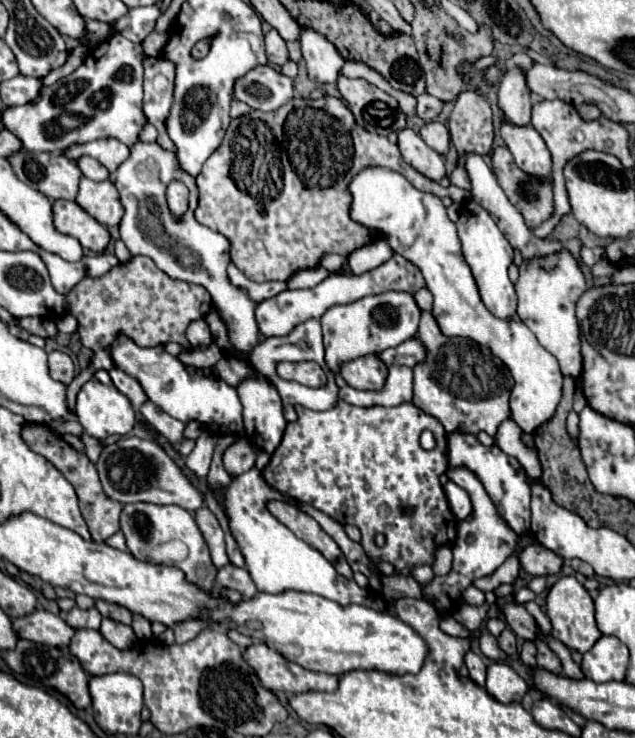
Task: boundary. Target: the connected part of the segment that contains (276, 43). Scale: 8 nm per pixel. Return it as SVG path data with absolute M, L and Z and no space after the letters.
M272 29L266 35L266 55L268 55L268 61L278 67L282 67L290 59L288 49L286 49L286 41L280 37L280 33L276 29Z

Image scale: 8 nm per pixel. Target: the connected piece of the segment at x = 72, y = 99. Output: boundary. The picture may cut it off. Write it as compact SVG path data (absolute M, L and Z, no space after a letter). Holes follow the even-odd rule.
M114 33L114 39L100 43L92 51L106 53L102 57L96 57L96 53L86 55L82 65L74 73L42 91L40 103L8 107L2 113L4 127L20 137L28 151L62 153L72 143L88 143L102 137L114 137L128 147L138 143L138 135L148 123L146 115L142 113L142 61L146 53L142 51L142 45L134 45L120 33ZM64 113L76 113L84 119L84 123L76 129L66 131L58 121Z

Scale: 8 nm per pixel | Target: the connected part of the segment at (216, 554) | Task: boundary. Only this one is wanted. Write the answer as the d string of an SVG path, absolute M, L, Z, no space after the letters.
M202 507L198 511L194 511L194 519L196 519L196 525L210 549L210 557L212 557L212 563L220 569L224 565L230 563L228 555L226 555L226 547L224 547L224 531L218 523L218 519L214 517L214 513L208 509L208 507Z

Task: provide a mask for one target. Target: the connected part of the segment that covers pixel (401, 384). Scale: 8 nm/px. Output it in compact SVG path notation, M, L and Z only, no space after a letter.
M392 365L388 369L388 379L384 389L380 391L356 391L356 389L340 389L340 399L358 405L358 407L396 407L412 401L412 369L402 365Z

